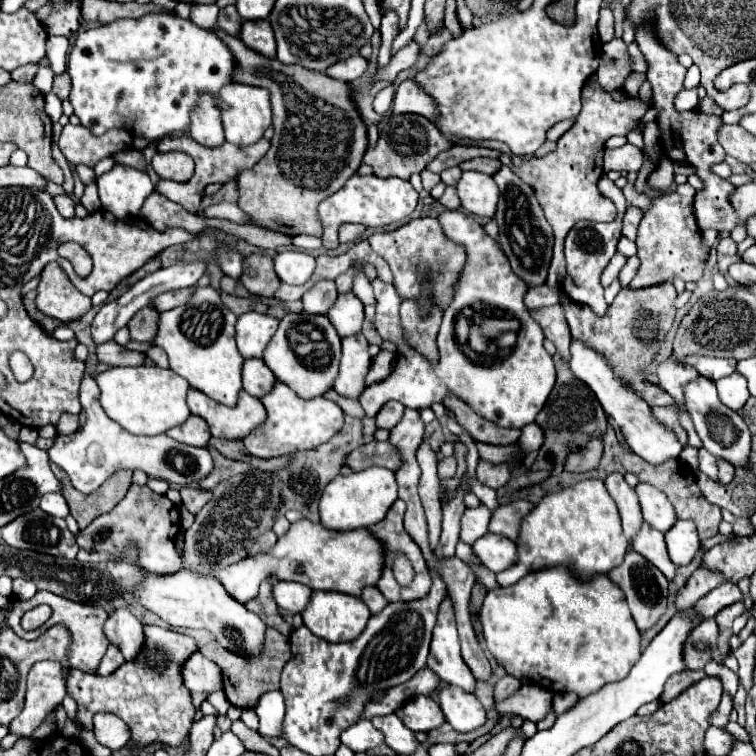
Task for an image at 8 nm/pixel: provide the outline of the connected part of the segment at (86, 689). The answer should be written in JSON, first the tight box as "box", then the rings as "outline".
{"box":[66,625,196,745],"outline":[[[146,625],[146,645],[140,657],[132,663],[124,663],[112,675],[88,675],[72,669],[66,689],[68,695],[78,703],[78,719],[84,729],[92,729],[92,719],[96,713],[114,713],[132,731],[132,739],[140,745],[154,741],[160,743],[178,743],[182,745],[188,739],[188,733],[194,723],[194,705],[190,691],[184,687],[178,673],[180,665],[196,651],[196,643],[188,635],[160,629],[156,625]]]}

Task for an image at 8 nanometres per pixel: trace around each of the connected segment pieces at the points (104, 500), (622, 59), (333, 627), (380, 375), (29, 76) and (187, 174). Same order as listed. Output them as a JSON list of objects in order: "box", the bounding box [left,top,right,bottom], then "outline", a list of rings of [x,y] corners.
[{"box":[58,469,132,529],"outline":[[[120,469],[120,473],[112,473],[112,477],[108,477],[108,481],[104,481],[104,485],[100,485],[100,489],[96,489],[90,495],[84,495],[78,489],[74,489],[68,477],[58,477],[58,479],[64,485],[62,495],[68,501],[70,515],[78,521],[80,529],[84,529],[94,521],[94,517],[108,513],[126,495],[132,483],[132,473],[128,473],[128,469]]]},{"box":[596,37,631,93],"outline":[[[616,37],[610,43],[604,43],[600,59],[596,75],[602,89],[608,93],[620,89],[624,79],[631,73],[631,61],[624,41]]]},{"box":[302,591,370,643],"outline":[[[314,591],[308,607],[302,613],[302,619],[304,619],[304,625],[314,635],[332,643],[342,643],[342,641],[352,641],[360,637],[360,633],[364,631],[370,619],[370,611],[358,597],[352,597],[346,593],[334,593],[334,591]]]},{"box":[366,349,396,385],"outline":[[[382,349],[382,351],[372,359],[372,367],[370,367],[370,371],[368,371],[366,385],[384,381],[384,377],[388,377],[388,373],[392,373],[392,365],[396,365],[396,353]]]},{"box":[12,57,50,81],"outline":[[[44,57],[44,61],[40,61],[40,63],[22,65],[22,67],[14,69],[14,71],[12,71],[12,79],[16,79],[16,81],[32,81],[32,79],[34,79],[34,75],[36,75],[36,71],[38,71],[40,67],[50,67],[48,57]]]},{"box":[152,151,194,181],"outline":[[[178,151],[156,153],[152,159],[152,167],[160,175],[160,179],[172,179],[172,181],[188,181],[194,173],[192,157]]]}]

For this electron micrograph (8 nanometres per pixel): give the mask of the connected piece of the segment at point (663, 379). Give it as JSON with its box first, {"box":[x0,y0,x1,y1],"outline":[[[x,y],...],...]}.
{"box":[658,361,700,409],"outline":[[[666,361],[658,367],[658,377],[660,377],[660,387],[666,389],[676,405],[684,409],[684,391],[682,387],[688,383],[688,381],[694,381],[696,377],[700,377],[700,373],[694,369],[694,367],[688,367],[688,365],[676,365],[674,361]]]}

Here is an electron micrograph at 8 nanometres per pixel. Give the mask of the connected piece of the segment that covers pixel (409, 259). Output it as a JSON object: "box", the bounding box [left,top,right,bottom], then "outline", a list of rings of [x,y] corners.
{"box":[368,217,466,309],"outline":[[[420,217],[412,219],[400,229],[374,233],[368,237],[372,249],[390,265],[394,275],[394,287],[402,299],[416,299],[420,295],[420,281],[424,273],[432,275],[432,297],[444,309],[452,299],[452,283],[458,279],[458,273],[464,267],[466,251],[464,247],[452,243],[442,235],[440,223],[434,217]]]}

